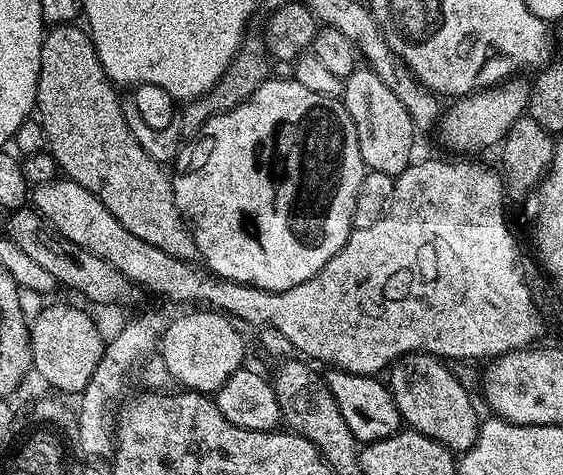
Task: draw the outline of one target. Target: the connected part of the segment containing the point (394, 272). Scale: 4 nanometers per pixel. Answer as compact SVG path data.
M416 160L405 172L400 173L395 178L393 199L385 216L377 223L373 223L373 227L355 229L350 239L345 243L345 247L341 247L341 251L337 251L337 255L333 255L333 259L329 259L329 263L325 263L325 267L321 267L321 271L317 271L317 275L313 275L313 279L305 279L305 283L301 283L297 287L289 287L280 293L270 293L268 289L258 289L252 285L242 285L236 281L226 281L224 277L217 277L198 264L177 259L173 255L161 251L161 247L153 247L153 243L145 243L145 239L137 239L137 235L133 235L133 231L125 231L125 227L121 227L121 223L117 223L115 216L105 207L105 203L101 203L101 199L97 199L97 195L85 191L85 187L81 187L76 181L62 180L54 179L43 184L36 184L33 189L33 208L60 235L73 243L77 243L79 247L85 247L85 251L105 259L107 263L117 267L117 271L121 271L123 275L130 278L138 286L145 285L155 293L164 293L173 301L199 301L195 303L202 303L212 310L234 315L240 322L248 321L251 325L257 325L256 327L271 326L276 328L277 331L281 331L282 335L285 335L285 338L289 339L295 351L304 353L302 354L304 358L310 359L312 362L328 361L328 366L343 369L346 373L379 375L382 374L383 368L386 370L392 363L406 357L409 353L430 353L440 359L450 359L452 362L463 361L466 357L471 361L477 360L478 357L494 359L503 356L505 353L511 353L514 349L526 349L534 346L538 342L535 340L543 333L543 317L539 314L534 299L531 298L530 287L523 282L522 271L519 270L519 245L515 242L510 227L507 226L506 215L503 214L505 182L496 170L494 173L489 166L478 165L475 161Z

